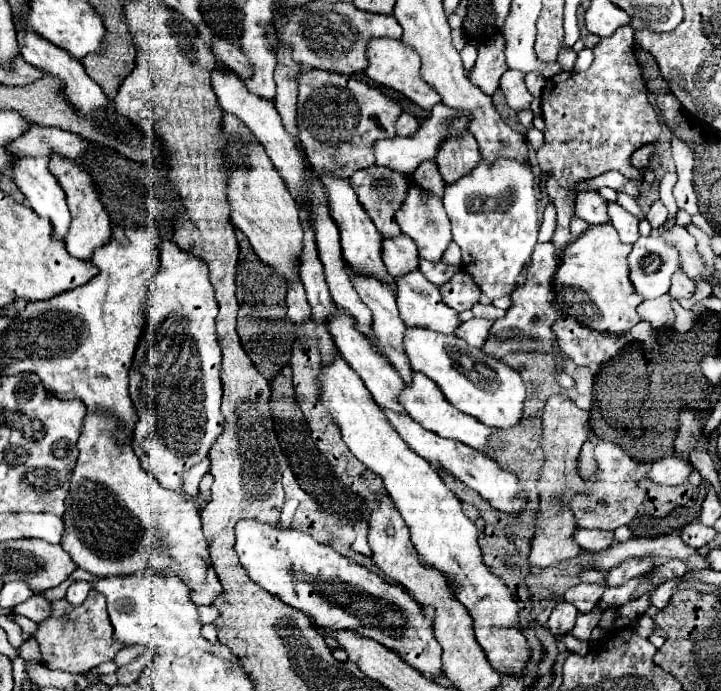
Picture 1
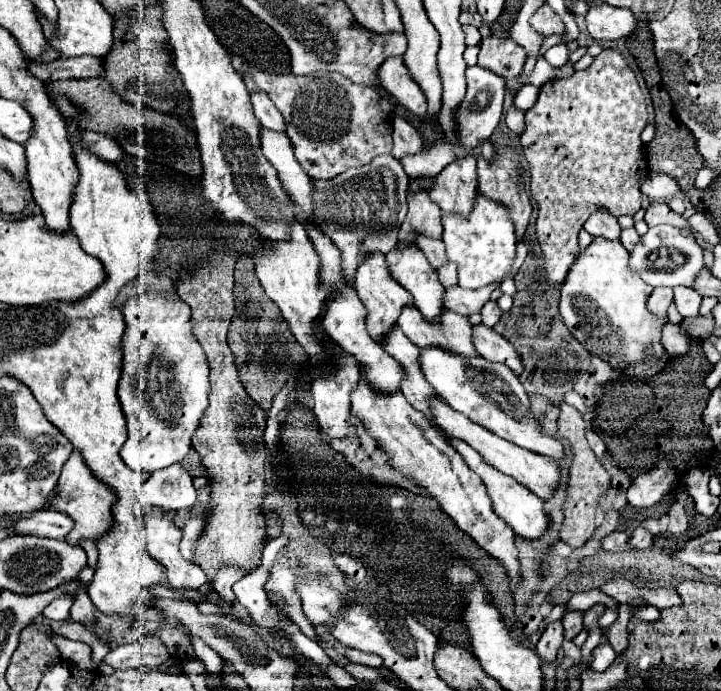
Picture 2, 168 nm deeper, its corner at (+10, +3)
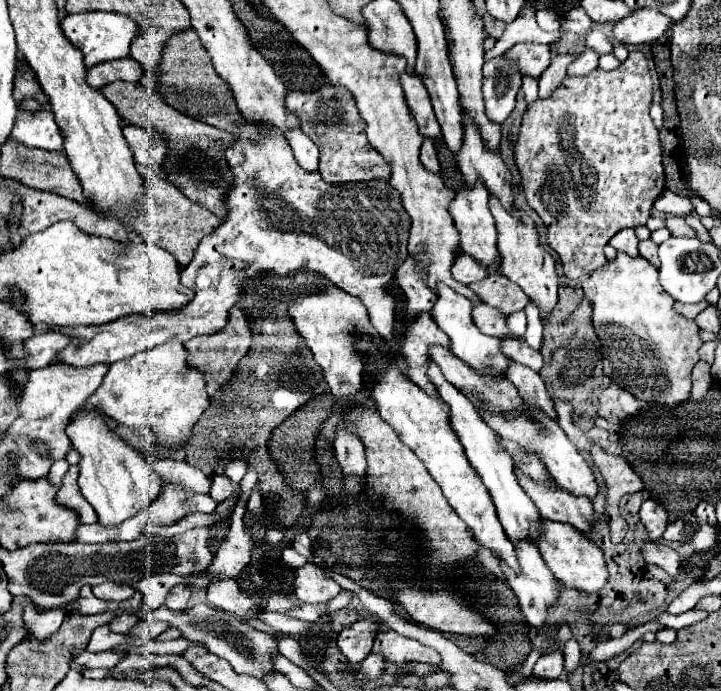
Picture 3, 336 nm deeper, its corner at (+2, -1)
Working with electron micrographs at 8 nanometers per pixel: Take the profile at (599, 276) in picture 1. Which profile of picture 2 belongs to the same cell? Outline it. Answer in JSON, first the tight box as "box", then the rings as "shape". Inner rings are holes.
{"box":[559,237,665,369],"shape":[[[595,237],[593,243],[581,251],[567,273],[561,291],[559,313],[571,335],[595,357],[607,361],[613,369],[621,363],[641,363],[645,359],[665,359],[661,343],[661,329],[665,317],[653,315],[647,309],[647,299],[653,287],[645,285],[629,269],[629,251],[619,241]]]}

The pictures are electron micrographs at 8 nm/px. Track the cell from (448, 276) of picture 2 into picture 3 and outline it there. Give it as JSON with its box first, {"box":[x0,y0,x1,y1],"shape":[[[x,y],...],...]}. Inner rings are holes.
{"box":[467,273,529,315],"shape":[[[497,273],[497,277],[489,277],[483,281],[477,281],[473,285],[467,285],[473,293],[477,293],[485,303],[497,307],[503,315],[521,311],[529,297],[519,289],[519,285],[513,285],[513,281],[509,281],[505,275]]]}

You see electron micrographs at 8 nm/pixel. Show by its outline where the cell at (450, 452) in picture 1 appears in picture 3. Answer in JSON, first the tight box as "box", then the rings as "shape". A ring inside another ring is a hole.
{"box":[531,519,607,593],"shape":[[[543,519],[537,523],[539,525],[539,537],[533,537],[531,543],[539,549],[543,561],[547,563],[547,567],[551,569],[551,573],[567,587],[579,589],[579,591],[587,591],[587,593],[595,593],[597,589],[601,589],[607,581],[607,567],[605,567],[605,559],[603,553],[597,545],[589,543],[575,527],[571,527],[569,523],[555,523],[551,519]]]}

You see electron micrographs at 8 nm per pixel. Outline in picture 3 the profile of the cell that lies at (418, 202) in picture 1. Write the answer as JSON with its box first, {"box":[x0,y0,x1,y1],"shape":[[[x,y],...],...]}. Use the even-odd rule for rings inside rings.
{"box":[451,251,485,285],"shape":[[[457,251],[455,253],[453,265],[451,265],[451,273],[453,273],[455,281],[466,285],[481,281],[485,277],[483,265],[477,259],[469,257],[465,251]]]}

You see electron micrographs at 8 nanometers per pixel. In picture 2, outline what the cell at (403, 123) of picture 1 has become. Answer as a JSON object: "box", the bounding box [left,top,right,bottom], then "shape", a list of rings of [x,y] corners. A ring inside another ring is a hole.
{"box":[393,117,423,159],"shape":[[[397,117],[393,121],[393,157],[401,159],[405,155],[415,155],[421,153],[423,149],[423,141],[419,137],[419,133],[401,117]]]}

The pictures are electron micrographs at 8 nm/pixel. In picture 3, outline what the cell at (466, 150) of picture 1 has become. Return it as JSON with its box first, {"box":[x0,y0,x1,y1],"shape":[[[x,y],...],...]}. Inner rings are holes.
{"box":[449,179,497,265],"shape":[[[477,179],[473,187],[459,189],[449,205],[453,225],[459,231],[459,247],[465,249],[465,253],[477,257],[477,261],[481,261],[483,265],[489,265],[489,261],[497,257],[497,229],[495,229],[495,219],[487,207],[487,199],[489,199],[489,191],[485,189],[483,181]]]}

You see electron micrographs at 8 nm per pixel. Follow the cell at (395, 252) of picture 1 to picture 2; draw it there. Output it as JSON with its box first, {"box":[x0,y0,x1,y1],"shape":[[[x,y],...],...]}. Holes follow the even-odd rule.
{"box":[387,247,445,323],"shape":[[[415,247],[393,249],[387,255],[389,269],[393,277],[413,295],[415,307],[421,315],[433,323],[443,313],[443,295],[445,287],[439,283],[435,269],[429,265],[427,257]]]}

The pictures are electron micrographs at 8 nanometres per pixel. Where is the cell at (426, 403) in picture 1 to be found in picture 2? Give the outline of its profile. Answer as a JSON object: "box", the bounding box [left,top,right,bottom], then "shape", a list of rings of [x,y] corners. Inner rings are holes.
{"box":[431,399,561,501],"shape":[[[437,399],[431,401],[431,409],[433,409],[433,415],[435,415],[437,425],[441,425],[441,429],[445,429],[445,433],[449,433],[455,439],[461,439],[461,441],[469,443],[481,457],[485,457],[485,461],[491,467],[499,469],[503,475],[513,477],[517,483],[521,483],[523,487],[527,487],[529,491],[533,491],[543,501],[547,501],[547,499],[551,499],[555,495],[555,489],[559,485],[561,473],[559,473],[559,467],[551,459],[547,459],[543,455],[537,455],[533,451],[525,451],[525,449],[521,449],[521,447],[517,447],[517,445],[513,445],[513,443],[497,437],[495,433],[483,429],[481,425],[469,421],[465,415],[457,413],[455,409],[451,409],[443,401],[437,401]]]}

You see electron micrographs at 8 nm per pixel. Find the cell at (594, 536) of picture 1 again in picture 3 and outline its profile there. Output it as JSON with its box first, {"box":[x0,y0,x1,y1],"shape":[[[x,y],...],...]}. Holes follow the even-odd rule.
{"box":[639,543,685,575],"shape":[[[645,543],[641,549],[639,549],[641,557],[645,559],[647,565],[655,565],[659,569],[663,569],[665,573],[669,575],[675,575],[677,573],[677,567],[685,561],[683,557],[679,557],[679,553],[667,545],[659,545],[659,543]]]}

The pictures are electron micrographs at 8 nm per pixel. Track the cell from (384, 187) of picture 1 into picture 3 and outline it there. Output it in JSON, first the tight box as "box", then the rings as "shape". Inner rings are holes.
{"box":[53,115,409,367],"shape":[[[243,115],[235,121],[237,139],[225,149],[225,157],[233,175],[233,181],[223,195],[225,217],[223,223],[201,239],[201,245],[195,251],[193,261],[181,271],[181,285],[191,289],[193,299],[173,311],[155,312],[151,316],[134,314],[115,319],[105,325],[81,325],[75,329],[53,327],[55,331],[69,333],[77,339],[75,345],[69,345],[65,353],[61,353],[61,361],[77,367],[91,367],[97,363],[115,363],[133,357],[139,351],[145,351],[153,345],[165,343],[169,337],[179,337],[187,343],[195,335],[207,335],[223,329],[227,323],[227,311],[237,303],[237,295],[241,293],[241,283],[245,279],[255,279],[259,273],[271,275],[289,275],[301,269],[317,271],[325,275],[333,285],[345,289],[347,293],[359,297],[367,307],[371,325],[379,331],[381,337],[391,339],[395,335],[395,309],[391,293],[393,273],[403,265],[407,253],[409,239],[409,215],[403,209],[401,195],[391,187],[389,177],[359,181],[359,183],[327,183],[321,179],[319,171],[305,171],[295,159],[289,143],[283,133],[267,123],[249,123]]]}

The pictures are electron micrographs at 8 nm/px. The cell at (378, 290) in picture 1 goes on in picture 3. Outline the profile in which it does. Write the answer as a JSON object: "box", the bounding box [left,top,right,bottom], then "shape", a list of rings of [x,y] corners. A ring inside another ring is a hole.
{"box":[427,361,541,541],"shape":[[[429,361],[427,377],[435,385],[437,393],[441,395],[441,399],[449,405],[449,425],[455,431],[455,435],[459,437],[459,443],[465,449],[465,455],[467,455],[469,465],[475,469],[475,473],[481,477],[483,485],[487,487],[487,491],[489,491],[489,495],[493,499],[493,505],[497,509],[497,517],[499,517],[499,521],[501,521],[507,537],[511,541],[517,541],[517,539],[531,541],[529,523],[531,521],[537,521],[541,515],[537,513],[537,507],[533,505],[533,501],[527,497],[527,493],[517,483],[517,477],[513,473],[511,455],[507,451],[501,451],[499,435],[493,429],[489,429],[489,425],[485,425],[481,421],[481,417],[473,409],[473,405],[469,405],[469,401],[461,395],[461,391],[443,377],[443,373],[441,373],[441,369],[439,369],[439,365],[435,361]]]}

